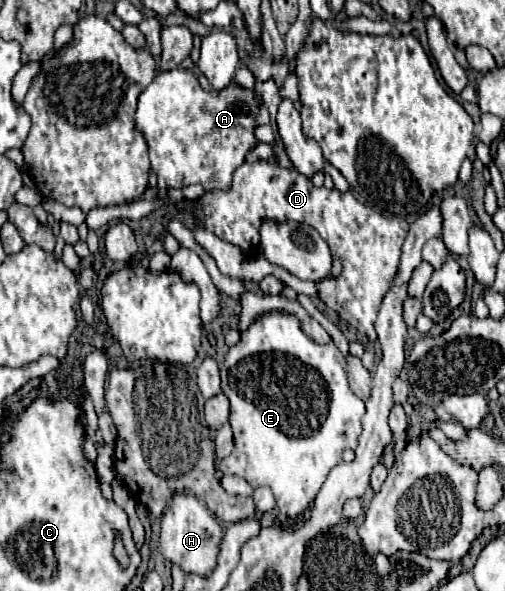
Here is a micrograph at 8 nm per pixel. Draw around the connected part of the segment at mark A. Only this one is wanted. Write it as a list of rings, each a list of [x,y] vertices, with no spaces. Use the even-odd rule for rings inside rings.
[[[174,68],[160,72],[152,84],[138,96],[136,108],[136,128],[144,134],[148,142],[150,168],[158,176],[160,188],[186,188],[190,184],[202,184],[206,190],[228,190],[232,186],[234,170],[244,162],[246,152],[256,144],[254,126],[260,98],[252,92],[236,86],[234,82],[220,92],[206,92],[200,88],[192,70]]]

